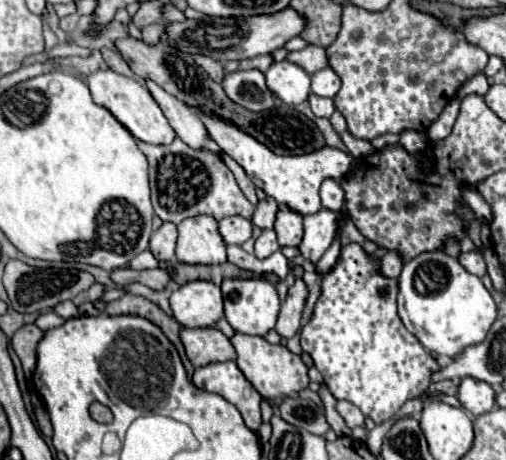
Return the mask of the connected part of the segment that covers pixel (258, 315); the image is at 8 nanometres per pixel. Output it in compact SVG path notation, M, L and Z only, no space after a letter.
M227 278L221 284L225 300L225 318L235 332L265 336L277 322L279 314L279 296L275 286L265 278Z

